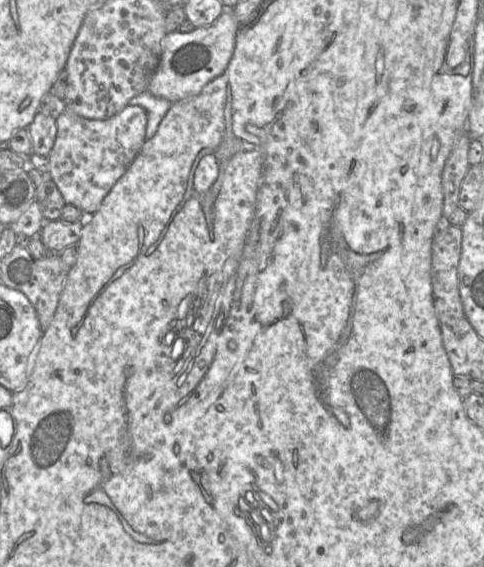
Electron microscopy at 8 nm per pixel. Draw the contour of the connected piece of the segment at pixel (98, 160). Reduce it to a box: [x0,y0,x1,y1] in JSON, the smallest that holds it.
[49,105,147,216]

